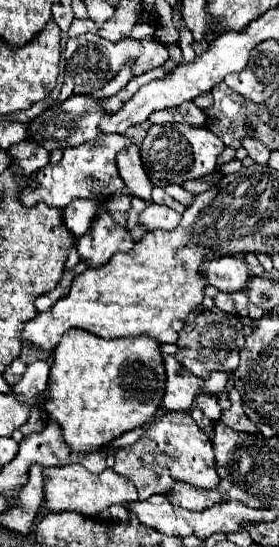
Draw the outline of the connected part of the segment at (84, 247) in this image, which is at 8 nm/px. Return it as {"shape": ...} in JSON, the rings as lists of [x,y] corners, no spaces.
{"shape":[[[103,210],[89,234],[77,238],[77,252],[81,260],[87,260],[89,268],[103,266],[115,252],[129,250],[133,246],[131,234],[117,226],[107,210]]]}

